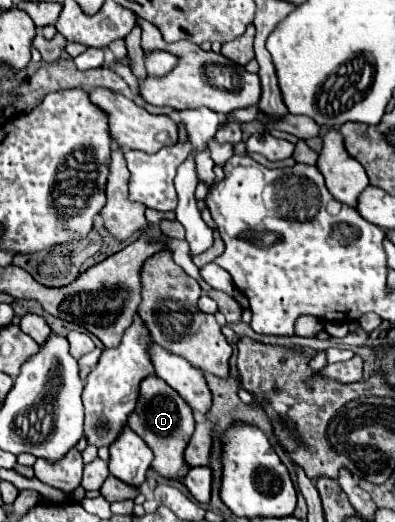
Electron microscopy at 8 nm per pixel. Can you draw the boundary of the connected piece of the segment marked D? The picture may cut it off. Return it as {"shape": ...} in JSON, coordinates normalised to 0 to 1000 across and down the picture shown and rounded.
{"shape":[[[382,716],[382,720],[362,724],[347,782],[327,797],[327,820],[352,839],[362,839],[367,851],[387,862],[387,874],[392,874],[382,885],[387,900],[397,900],[418,916],[448,916],[448,920],[458,920],[473,908],[478,893],[463,881],[463,862],[468,862],[473,847],[484,843],[489,820],[494,820],[489,789],[473,778],[473,770],[403,720]]]}

